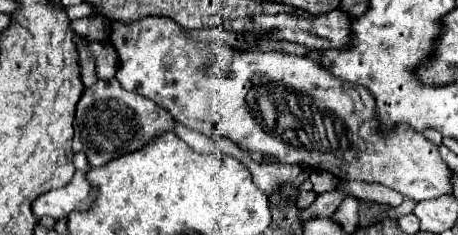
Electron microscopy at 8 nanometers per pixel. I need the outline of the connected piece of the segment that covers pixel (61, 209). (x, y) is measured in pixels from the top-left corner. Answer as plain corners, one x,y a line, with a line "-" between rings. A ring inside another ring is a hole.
74,153
72,161
76,167
72,181
62,189
54,189
54,191
40,195
32,203
32,211
38,219
42,219
42,217
62,219
62,217
68,217
76,209
88,209
90,207
92,187
86,181
86,171
90,169
90,165
86,161
86,155
82,155
82,153

